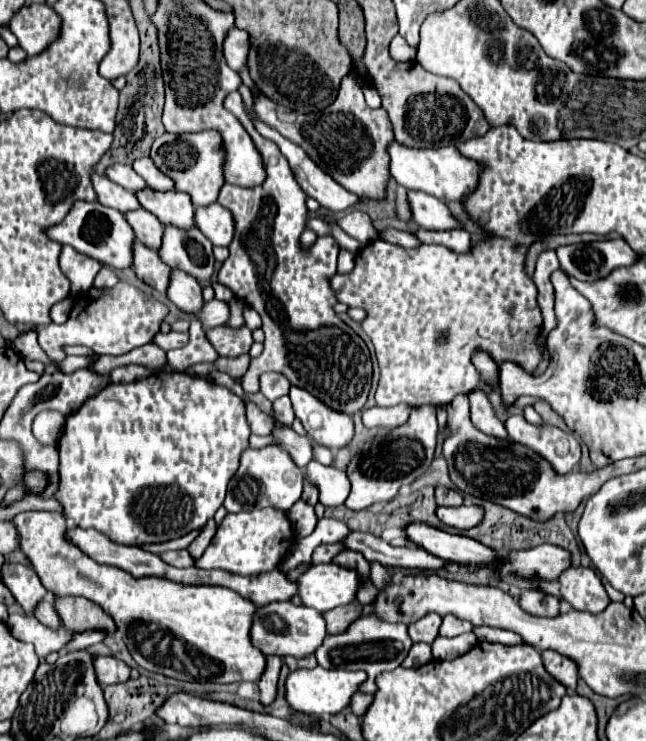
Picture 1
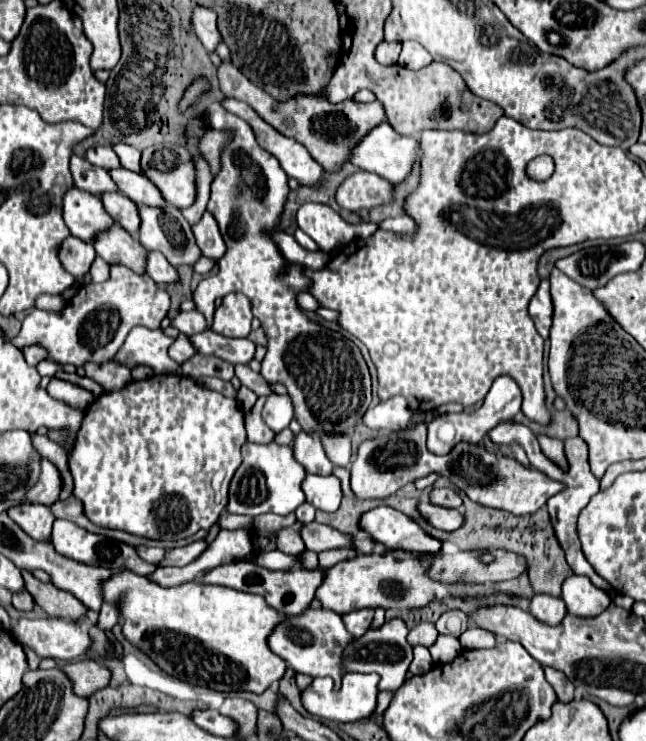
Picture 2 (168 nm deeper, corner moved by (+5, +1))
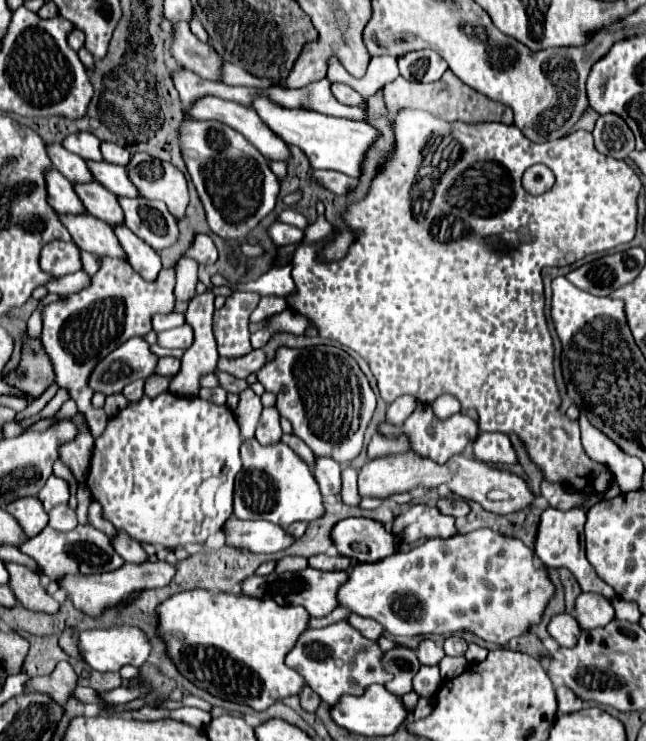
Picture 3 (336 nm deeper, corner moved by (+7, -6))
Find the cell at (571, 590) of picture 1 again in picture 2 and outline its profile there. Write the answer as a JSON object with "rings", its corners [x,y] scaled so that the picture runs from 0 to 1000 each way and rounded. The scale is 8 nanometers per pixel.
{"rings":[[[892,775],[873,783],[870,810],[879,826],[892,831],[923,831],[932,823],[938,823],[944,815],[944,804],[935,796],[916,791],[910,780]]]}

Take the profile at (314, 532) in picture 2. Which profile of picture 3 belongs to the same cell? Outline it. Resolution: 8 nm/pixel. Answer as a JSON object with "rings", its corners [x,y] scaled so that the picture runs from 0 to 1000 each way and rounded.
{"rings":[[[356,698],[347,709],[350,735],[381,741],[387,746],[427,746],[455,733],[437,711],[415,703],[372,703]]]}

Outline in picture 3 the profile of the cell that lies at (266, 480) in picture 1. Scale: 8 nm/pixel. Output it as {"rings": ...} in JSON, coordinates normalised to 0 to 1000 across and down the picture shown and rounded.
{"rings":[[[381,592],[372,603],[372,614],[378,630],[365,644],[362,660],[362,695],[368,700],[409,700],[433,711],[446,711],[455,703],[480,706],[498,698],[505,687],[492,649],[486,649],[480,630],[446,601],[427,598],[406,603],[396,592]]]}

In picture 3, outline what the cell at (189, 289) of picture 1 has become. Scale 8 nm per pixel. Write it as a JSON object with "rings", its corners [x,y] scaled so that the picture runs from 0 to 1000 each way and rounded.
{"rings":[[[180,304],[176,314],[180,314],[204,363],[214,366],[226,379],[238,379],[238,374],[251,363],[245,341],[232,331],[226,331],[220,323],[214,323],[195,304]]]}

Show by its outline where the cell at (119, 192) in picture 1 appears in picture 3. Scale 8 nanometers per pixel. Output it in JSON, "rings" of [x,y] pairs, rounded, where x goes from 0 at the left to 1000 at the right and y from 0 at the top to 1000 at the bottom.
{"rings":[[[71,193],[71,204],[80,217],[80,225],[90,228],[96,236],[102,236],[105,244],[111,247],[142,244],[142,233],[133,228],[133,220],[118,206],[102,204],[93,193]]]}

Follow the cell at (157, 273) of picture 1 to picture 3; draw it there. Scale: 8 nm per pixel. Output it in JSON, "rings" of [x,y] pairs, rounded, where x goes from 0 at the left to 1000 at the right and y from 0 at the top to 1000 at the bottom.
{"rings":[[[124,287],[124,290],[93,290],[96,304],[105,309],[111,317],[111,325],[130,336],[139,339],[152,347],[167,344],[167,347],[192,347],[192,339],[176,317],[176,309],[142,293],[139,287]]]}

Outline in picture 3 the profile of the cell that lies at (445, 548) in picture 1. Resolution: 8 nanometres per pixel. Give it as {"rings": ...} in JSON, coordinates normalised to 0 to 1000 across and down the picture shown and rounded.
{"rings":[[[529,700],[517,709],[514,722],[526,749],[557,760],[579,760],[616,744],[619,730],[591,706],[576,700]]]}

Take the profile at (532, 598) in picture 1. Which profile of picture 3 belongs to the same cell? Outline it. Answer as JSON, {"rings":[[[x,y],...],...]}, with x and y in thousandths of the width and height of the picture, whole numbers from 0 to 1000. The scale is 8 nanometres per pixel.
{"rings":[[[870,827],[870,830],[861,830],[854,833],[851,843],[848,843],[848,852],[851,857],[870,870],[870,873],[889,873],[892,865],[895,865],[895,854],[901,852],[895,838],[879,830],[879,827]]]}

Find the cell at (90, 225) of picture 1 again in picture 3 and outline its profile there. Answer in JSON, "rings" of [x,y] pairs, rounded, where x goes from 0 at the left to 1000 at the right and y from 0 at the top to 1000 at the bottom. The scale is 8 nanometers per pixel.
{"rings":[[[87,228],[71,231],[71,258],[74,258],[74,274],[84,279],[87,287],[111,287],[111,290],[133,287],[130,277],[115,260],[111,247]]]}

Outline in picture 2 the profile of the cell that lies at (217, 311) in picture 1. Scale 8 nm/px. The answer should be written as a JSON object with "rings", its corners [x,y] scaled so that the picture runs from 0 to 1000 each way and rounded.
{"rings":[[[294,418],[294,421],[279,421],[269,432],[266,440],[272,440],[279,448],[297,453],[307,448],[316,448],[322,443],[322,435],[316,429],[316,424],[310,424],[307,418]]]}

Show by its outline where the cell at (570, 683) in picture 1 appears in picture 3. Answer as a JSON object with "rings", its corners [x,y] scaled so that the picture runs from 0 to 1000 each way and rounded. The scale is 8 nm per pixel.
{"rings":[[[867,927],[861,930],[861,941],[864,941],[864,957],[870,962],[892,962],[904,954],[904,946],[879,927]]]}

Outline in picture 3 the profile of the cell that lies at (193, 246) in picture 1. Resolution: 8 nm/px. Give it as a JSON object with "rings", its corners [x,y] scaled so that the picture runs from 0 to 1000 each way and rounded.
{"rings":[[[183,266],[192,285],[192,304],[204,309],[235,336],[263,333],[276,323],[276,301],[251,277],[251,271],[232,271],[223,266]]]}

